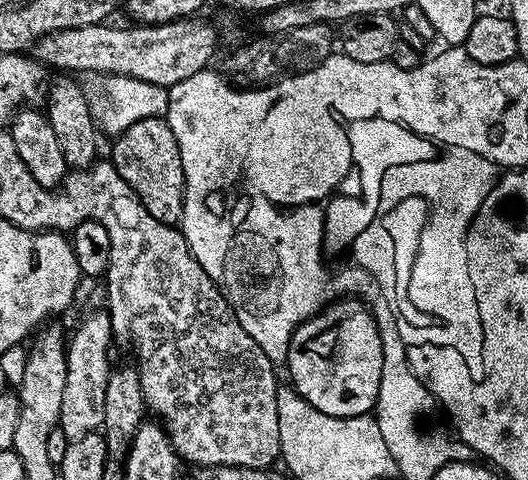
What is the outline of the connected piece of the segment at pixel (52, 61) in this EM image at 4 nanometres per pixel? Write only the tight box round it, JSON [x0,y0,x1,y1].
[34,17,218,88]

